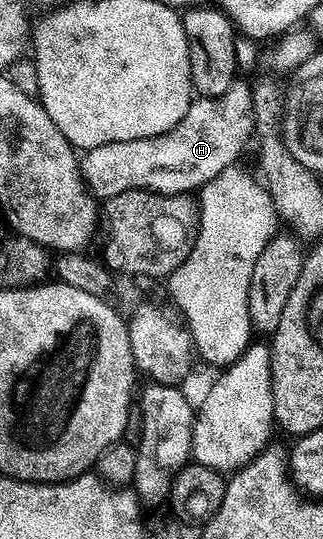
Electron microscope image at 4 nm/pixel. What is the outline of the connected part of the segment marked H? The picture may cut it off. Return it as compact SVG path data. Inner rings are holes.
M233 80L221 96L194 99L183 118L169 132L161 132L151 138L113 140L88 149L80 163L93 196L106 200L133 189L161 196L186 195L236 165L255 134L255 92L243 80Z

